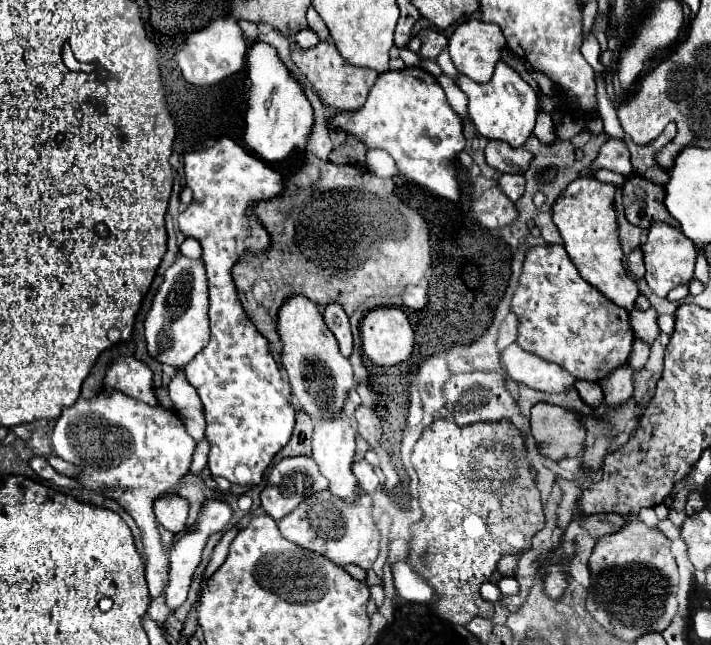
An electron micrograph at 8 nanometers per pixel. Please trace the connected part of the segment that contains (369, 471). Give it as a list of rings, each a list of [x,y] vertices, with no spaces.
[[[359,460],[359,462],[353,464],[353,474],[357,476],[361,490],[367,492],[367,494],[373,494],[373,492],[381,486],[381,482],[379,482],[379,478],[377,478],[373,466],[367,464],[365,460]]]

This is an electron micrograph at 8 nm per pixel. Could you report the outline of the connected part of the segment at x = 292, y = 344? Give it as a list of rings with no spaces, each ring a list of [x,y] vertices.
[[[293,296],[285,300],[279,310],[279,336],[283,342],[281,362],[287,370],[291,392],[299,400],[301,408],[309,414],[311,420],[333,418],[343,410],[347,400],[347,392],[355,386],[353,382],[353,366],[339,352],[335,336],[325,326],[321,308],[305,296]]]

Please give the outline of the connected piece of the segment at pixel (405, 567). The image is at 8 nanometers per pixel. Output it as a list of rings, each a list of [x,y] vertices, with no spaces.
[[[399,560],[391,564],[393,576],[395,576],[395,588],[399,596],[403,596],[409,602],[429,602],[433,596],[433,586],[421,578],[413,566],[407,560]]]

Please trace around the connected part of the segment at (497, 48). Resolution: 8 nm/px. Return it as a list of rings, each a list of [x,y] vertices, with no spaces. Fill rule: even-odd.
[[[467,20],[463,22],[455,32],[453,36],[449,38],[449,54],[451,54],[451,60],[455,64],[455,68],[459,70],[459,74],[471,78],[473,82],[479,82],[479,84],[485,84],[491,80],[493,76],[493,68],[495,64],[501,60],[501,52],[505,48],[505,38],[499,30],[499,26],[495,24],[485,24],[483,20]]]

